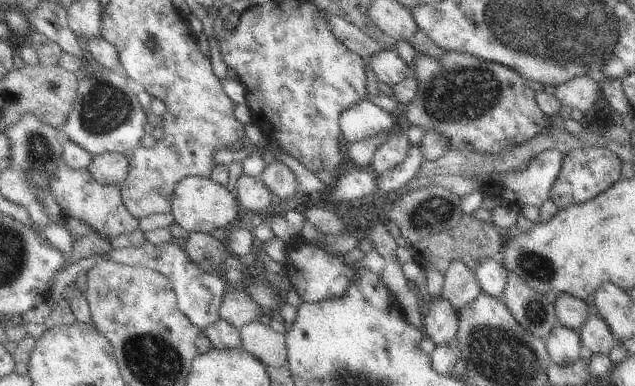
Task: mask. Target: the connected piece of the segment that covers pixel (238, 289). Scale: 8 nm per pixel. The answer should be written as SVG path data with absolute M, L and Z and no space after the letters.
M244 285L230 286L225 292L219 318L240 330L262 316L261 306L250 296Z

